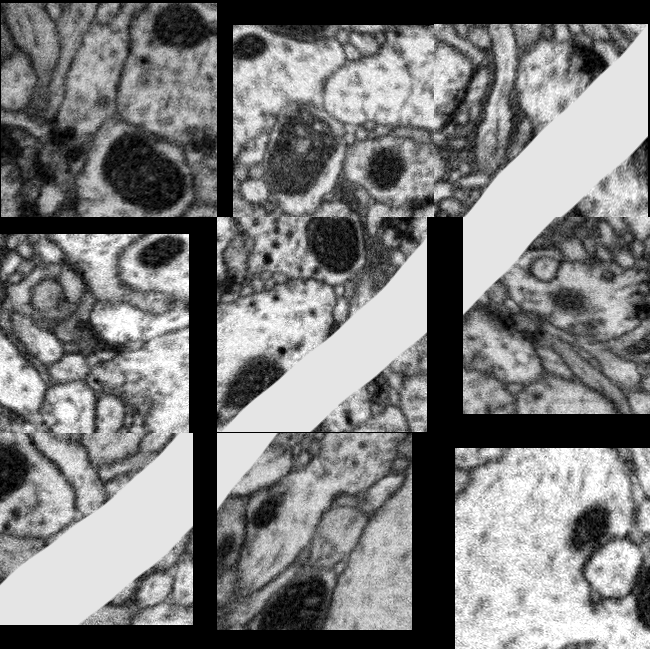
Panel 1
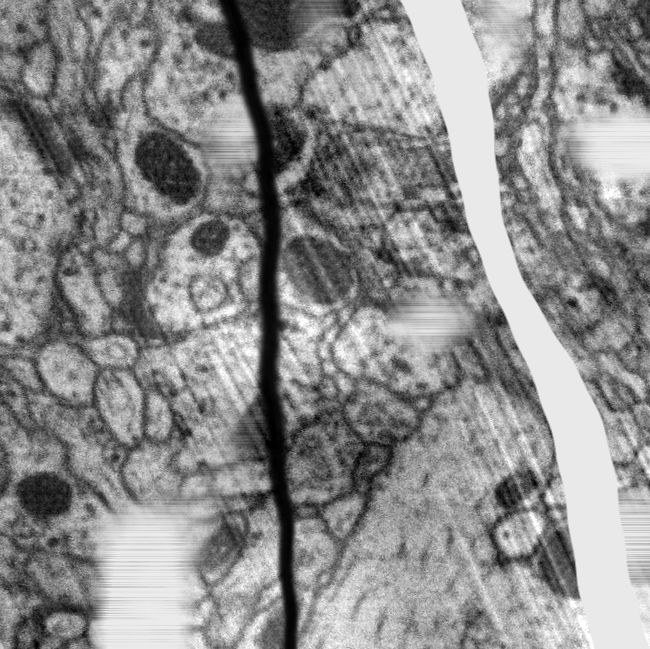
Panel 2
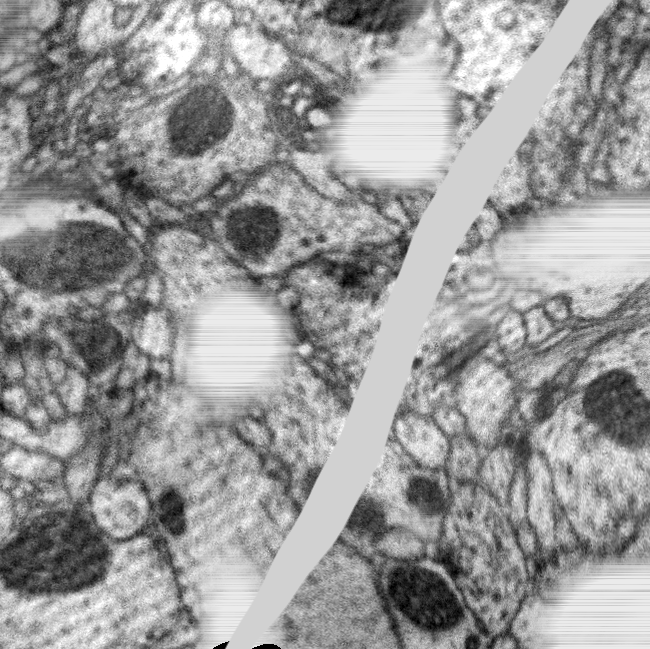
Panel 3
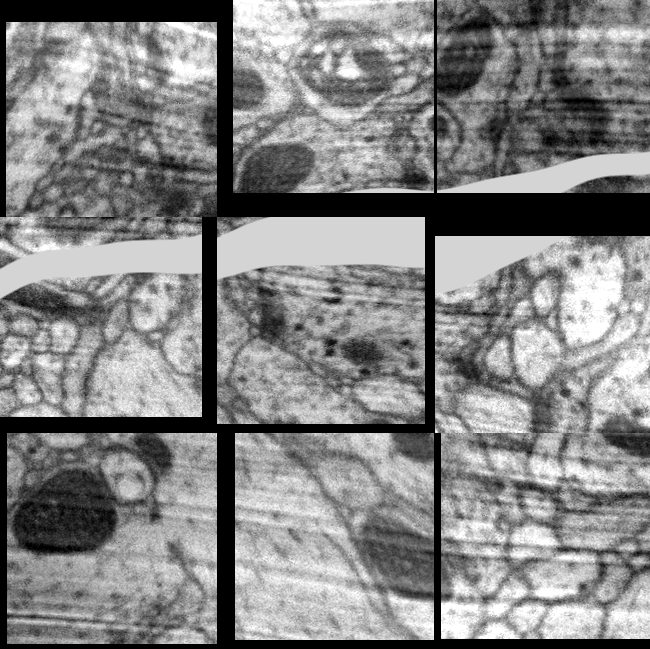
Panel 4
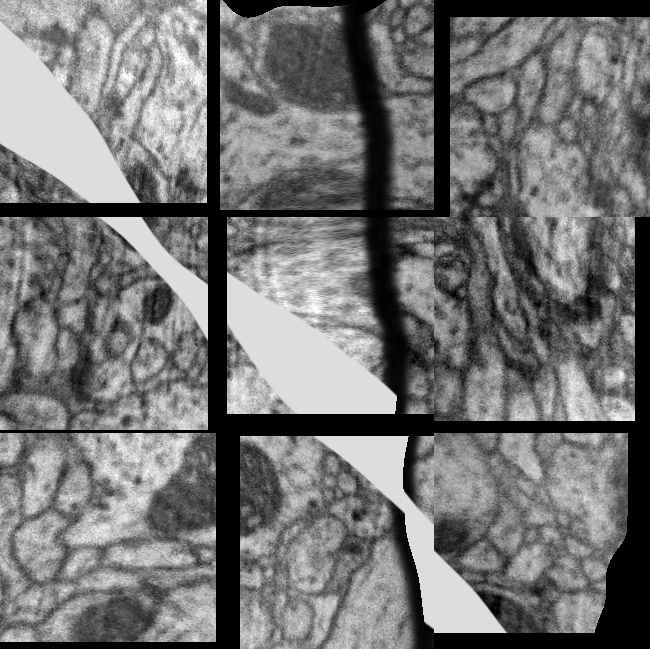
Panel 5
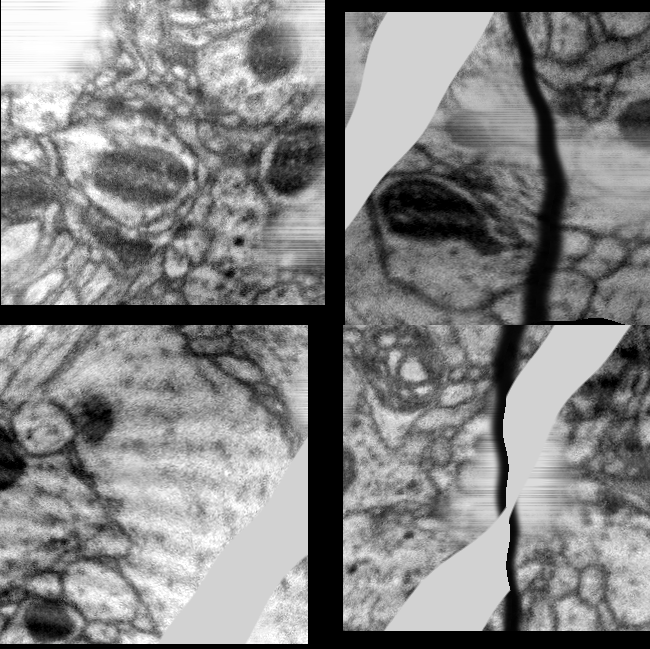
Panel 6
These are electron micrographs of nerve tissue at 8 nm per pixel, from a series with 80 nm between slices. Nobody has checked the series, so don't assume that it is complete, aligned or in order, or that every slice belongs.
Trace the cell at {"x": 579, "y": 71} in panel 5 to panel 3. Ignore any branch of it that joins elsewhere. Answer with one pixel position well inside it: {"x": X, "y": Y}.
{"x": 44, "y": 11}

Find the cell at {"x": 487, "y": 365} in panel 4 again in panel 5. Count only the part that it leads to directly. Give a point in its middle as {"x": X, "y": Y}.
{"x": 75, "y": 490}

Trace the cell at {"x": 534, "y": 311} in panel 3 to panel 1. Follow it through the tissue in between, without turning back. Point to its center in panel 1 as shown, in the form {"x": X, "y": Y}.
{"x": 70, "y": 408}

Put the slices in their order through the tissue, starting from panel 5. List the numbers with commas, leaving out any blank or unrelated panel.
5, 2, 1, 4, 6, 3

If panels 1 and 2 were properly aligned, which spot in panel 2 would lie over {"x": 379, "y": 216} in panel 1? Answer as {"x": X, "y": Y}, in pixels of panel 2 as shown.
{"x": 357, "y": 222}

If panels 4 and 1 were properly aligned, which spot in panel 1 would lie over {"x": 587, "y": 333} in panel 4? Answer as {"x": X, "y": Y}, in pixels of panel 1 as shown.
{"x": 18, "y": 396}

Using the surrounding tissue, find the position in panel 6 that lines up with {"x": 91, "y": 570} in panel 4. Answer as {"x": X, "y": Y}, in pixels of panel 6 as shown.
{"x": 1, "y": 505}

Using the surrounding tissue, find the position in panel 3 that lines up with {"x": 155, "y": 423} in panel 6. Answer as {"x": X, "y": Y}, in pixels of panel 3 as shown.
{"x": 209, "y": 497}

